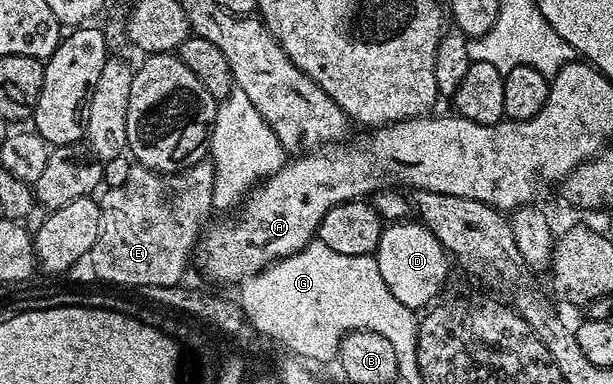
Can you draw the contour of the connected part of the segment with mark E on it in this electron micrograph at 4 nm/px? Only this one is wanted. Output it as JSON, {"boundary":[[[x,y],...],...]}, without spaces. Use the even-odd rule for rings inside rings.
{"boundary":[[[205,160],[194,164],[190,168],[180,170],[177,174],[158,174],[154,170],[148,170],[139,164],[133,164],[130,168],[130,176],[126,176],[126,184],[118,184],[117,186],[105,189],[104,198],[99,199],[100,204],[100,231],[98,232],[98,240],[92,245],[90,255],[90,263],[92,262],[92,270],[104,282],[113,282],[116,286],[137,286],[143,288],[145,286],[175,286],[181,281],[180,278],[187,268],[188,262],[190,266],[190,255],[193,253],[194,247],[197,245],[198,239],[202,233],[202,227],[205,225],[204,217],[208,213],[213,213],[212,197],[214,196],[214,178],[215,172],[211,161]]]}

